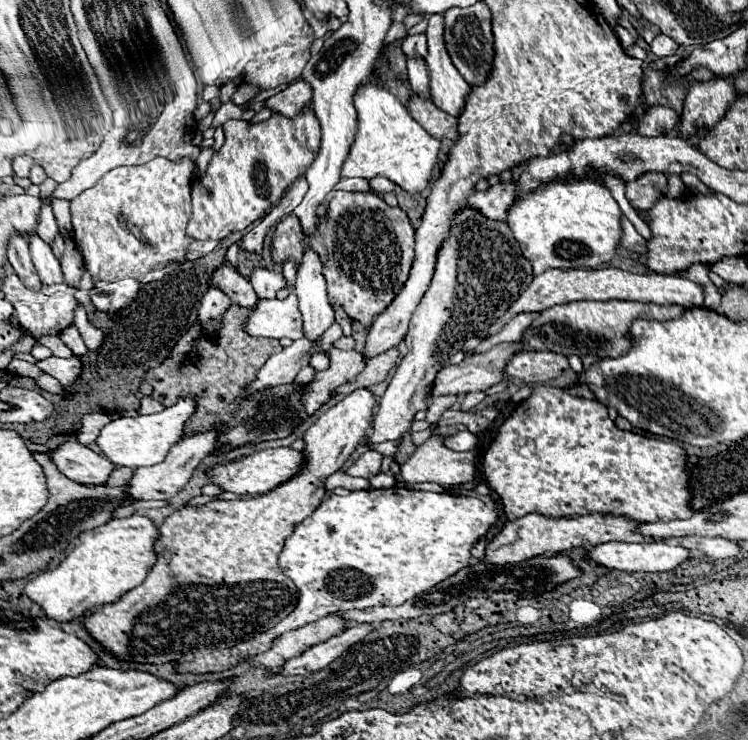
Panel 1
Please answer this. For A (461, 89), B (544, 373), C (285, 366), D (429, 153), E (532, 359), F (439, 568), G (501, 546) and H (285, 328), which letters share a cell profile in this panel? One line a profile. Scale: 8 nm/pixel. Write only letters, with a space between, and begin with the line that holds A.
A
B E
C
D
F
G
H

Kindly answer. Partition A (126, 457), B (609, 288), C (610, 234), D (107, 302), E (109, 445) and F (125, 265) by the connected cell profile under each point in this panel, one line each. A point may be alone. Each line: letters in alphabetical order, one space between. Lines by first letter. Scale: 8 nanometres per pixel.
A E
B
C
D
F

